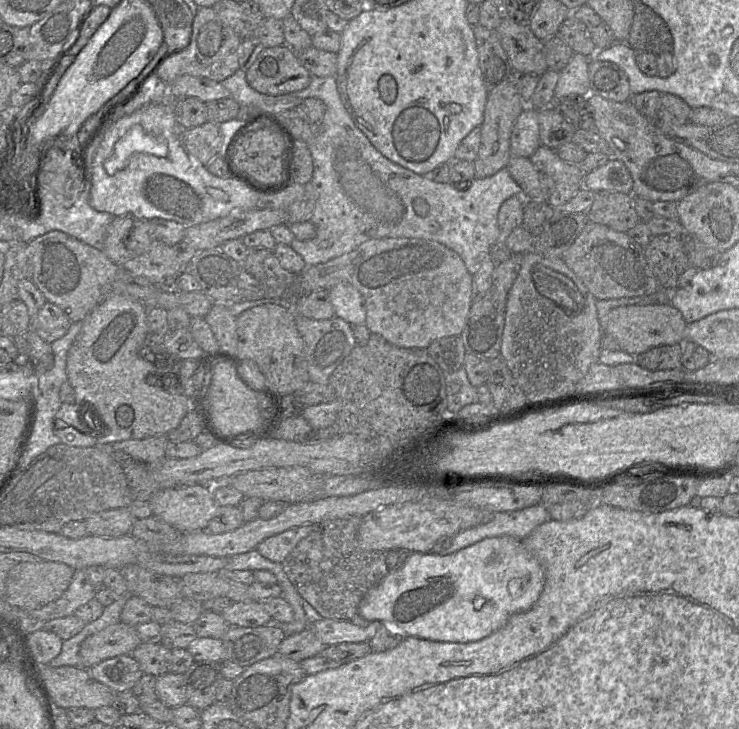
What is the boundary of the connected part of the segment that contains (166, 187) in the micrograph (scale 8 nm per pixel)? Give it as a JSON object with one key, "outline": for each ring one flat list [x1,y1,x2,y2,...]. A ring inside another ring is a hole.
{"outline":[[170,101,153,102,143,106,142,108,134,111,133,113,118,119,103,135,101,143,93,144,86,154,86,179,90,181,90,193,89,193,89,203,92,208,99,212,108,212,116,217,122,217,124,215,135,216,139,219,165,219,178,222,185,227,190,227,197,225,199,223,209,222,220,217,228,215,233,208,250,208,250,206,257,205,257,201,261,194,267,194,267,192,255,192,249,189,242,182,233,178,221,178,213,175,208,171,205,165,200,161,192,157,183,146,180,138,181,127,177,122,177,118,174,112,174,103],[117,155,117,157,126,157,127,167,118,170,114,175,108,174,108,162,112,160,112,157]]}

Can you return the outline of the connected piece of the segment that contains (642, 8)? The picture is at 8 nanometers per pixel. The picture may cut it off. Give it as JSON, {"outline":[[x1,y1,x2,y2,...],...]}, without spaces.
{"outline":[[639,3,634,8,627,45,636,51,673,52,673,37,666,21,649,6]]}

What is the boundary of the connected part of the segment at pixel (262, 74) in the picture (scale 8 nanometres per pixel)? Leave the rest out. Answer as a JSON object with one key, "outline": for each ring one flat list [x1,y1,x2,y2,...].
{"outline":[[284,44,265,48,245,74,254,90,269,95,300,91,312,81,309,71]]}

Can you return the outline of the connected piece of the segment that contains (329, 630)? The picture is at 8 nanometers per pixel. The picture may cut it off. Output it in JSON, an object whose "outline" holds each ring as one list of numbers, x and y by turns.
{"outline":[[321,619,309,625,309,629,325,645,345,642,367,642,382,626,378,621,370,621,367,627,361,627,350,620]]}

